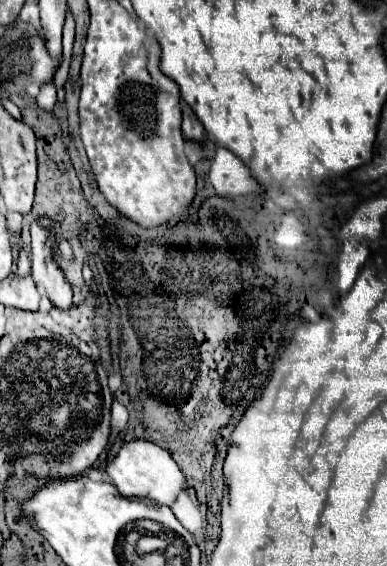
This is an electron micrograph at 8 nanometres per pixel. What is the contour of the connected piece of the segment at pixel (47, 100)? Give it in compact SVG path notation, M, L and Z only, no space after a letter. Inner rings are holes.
M53 81L51 83L43 83L43 87L41 87L39 95L37 95L39 107L45 109L45 111L51 111L55 101L57 101L57 97L55 97L55 83Z

